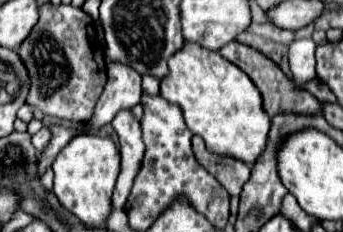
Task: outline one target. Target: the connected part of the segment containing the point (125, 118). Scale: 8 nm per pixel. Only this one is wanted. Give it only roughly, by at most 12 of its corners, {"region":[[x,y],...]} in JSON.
{"region":[[131,108],[111,126],[121,144],[121,174],[113,206],[123,208],[145,146]]}

